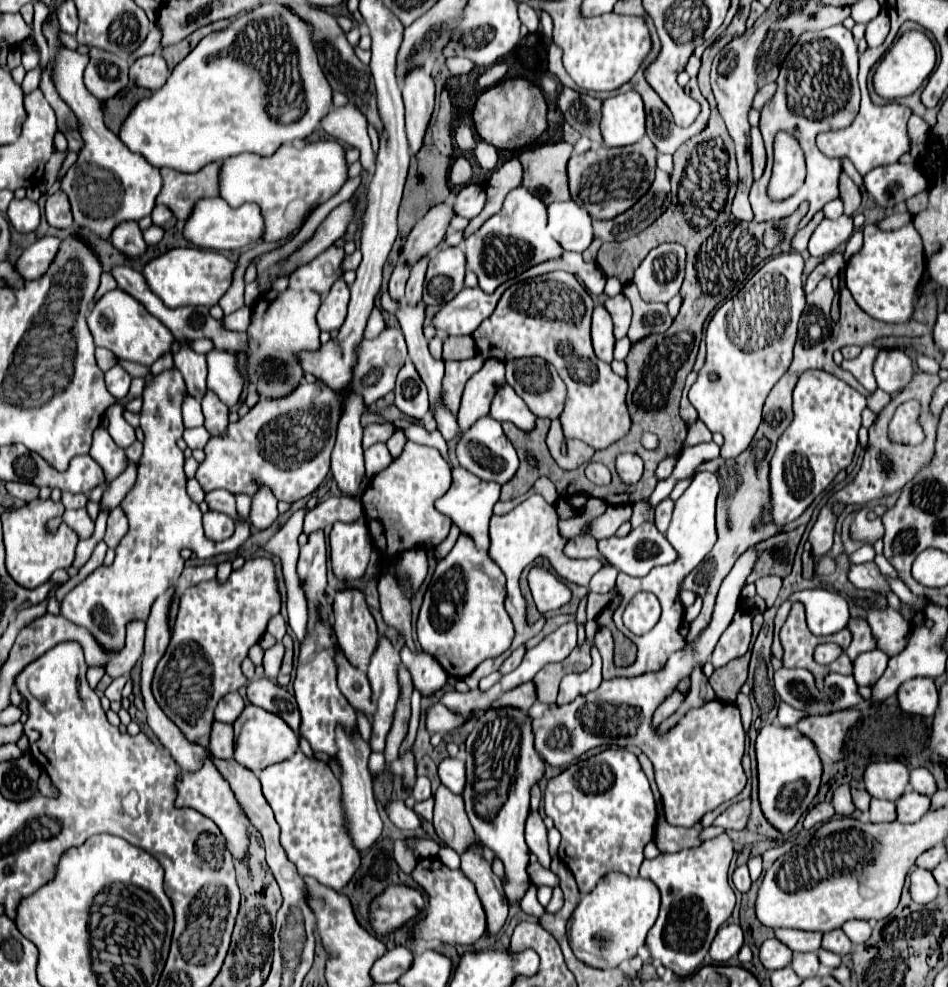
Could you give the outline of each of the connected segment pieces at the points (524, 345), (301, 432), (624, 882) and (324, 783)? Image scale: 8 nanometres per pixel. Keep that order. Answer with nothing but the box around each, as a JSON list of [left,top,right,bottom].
[[443,271,631,451],[195,381,341,501],[569,873,661,969],[259,751,361,893]]

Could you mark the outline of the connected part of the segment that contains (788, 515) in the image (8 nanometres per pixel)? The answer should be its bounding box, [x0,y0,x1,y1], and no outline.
[771,371,867,527]

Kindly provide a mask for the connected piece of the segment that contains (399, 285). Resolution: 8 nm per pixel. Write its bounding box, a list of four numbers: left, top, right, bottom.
[389,263,409,299]

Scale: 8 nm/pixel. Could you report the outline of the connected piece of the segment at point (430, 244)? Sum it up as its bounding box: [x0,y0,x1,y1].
[401,203,455,265]

